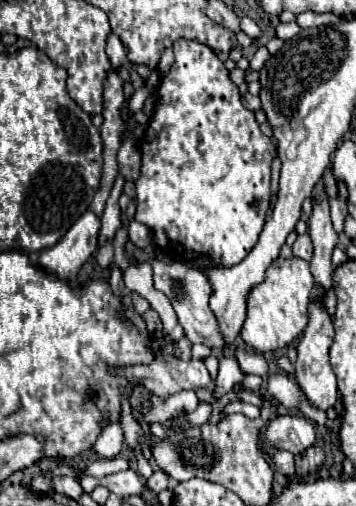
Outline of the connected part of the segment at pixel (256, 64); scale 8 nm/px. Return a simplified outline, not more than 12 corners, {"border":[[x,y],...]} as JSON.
{"border":[[266,46],[258,48],[250,60],[249,69],[259,71],[269,59]]}

